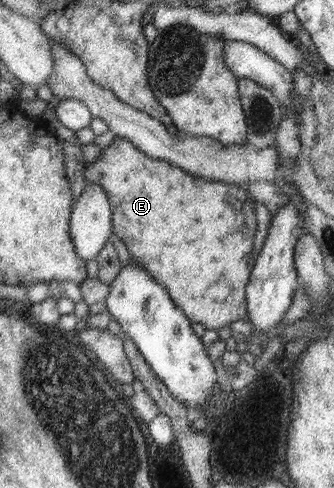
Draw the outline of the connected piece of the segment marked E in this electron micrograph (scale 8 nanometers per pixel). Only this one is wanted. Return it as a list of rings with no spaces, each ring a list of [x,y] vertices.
[[[115,137],[109,147],[101,150],[95,162],[86,165],[85,181],[87,184],[99,184],[107,192],[107,198],[111,201],[113,209],[113,233],[125,241],[125,247],[131,251],[131,261],[141,264],[161,284],[166,286],[167,292],[174,298],[175,304],[186,313],[186,316],[195,323],[201,323],[206,329],[219,330],[227,327],[239,319],[247,319],[249,316],[248,303],[246,301],[246,287],[249,281],[249,265],[253,265],[253,239],[257,233],[257,221],[255,221],[255,199],[249,195],[245,186],[228,184],[222,181],[213,181],[199,177],[197,174],[183,171],[183,168],[173,165],[171,162],[153,158],[143,154],[133,142],[126,138]]]

